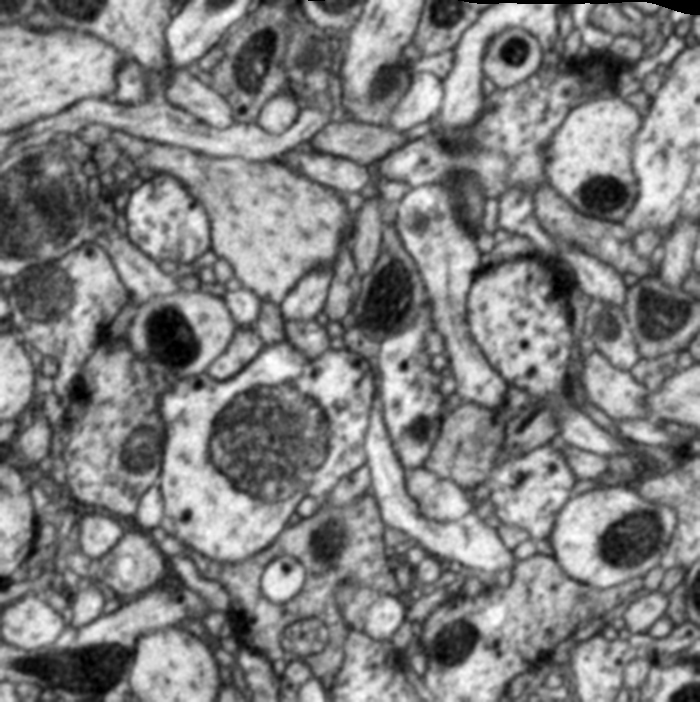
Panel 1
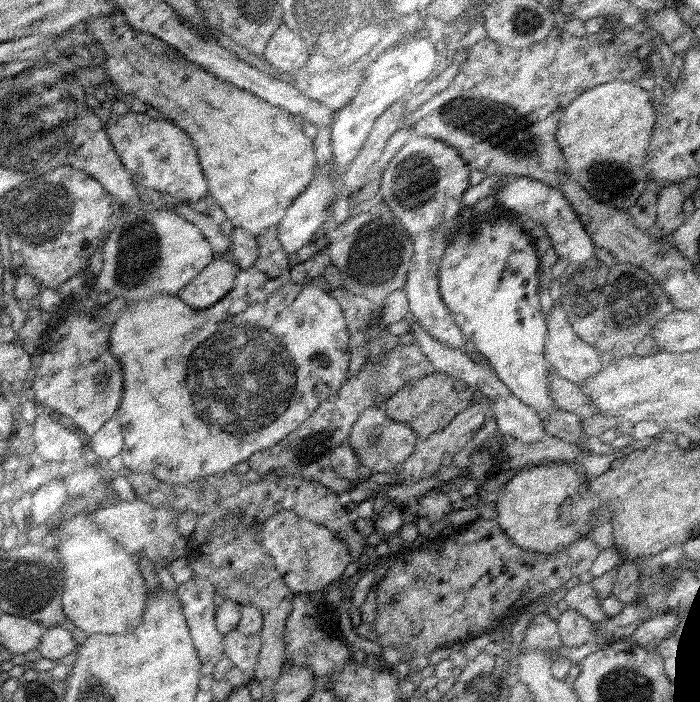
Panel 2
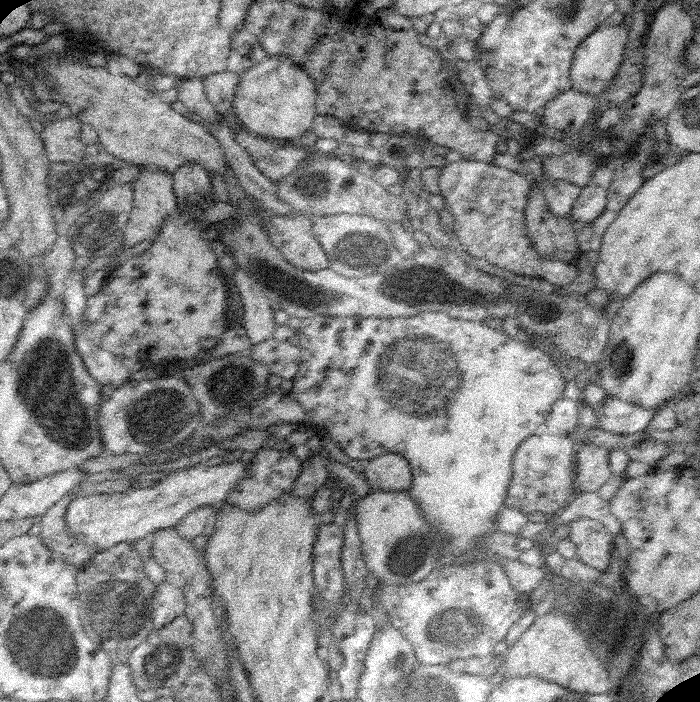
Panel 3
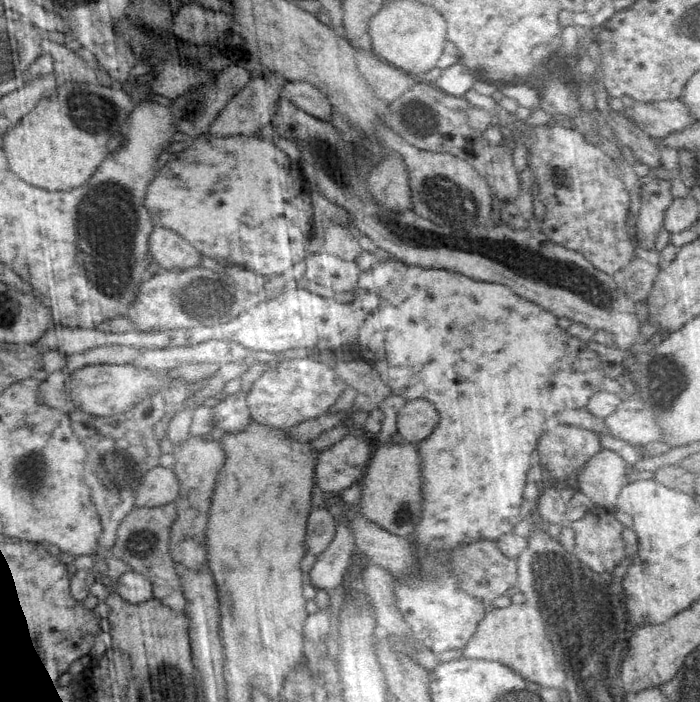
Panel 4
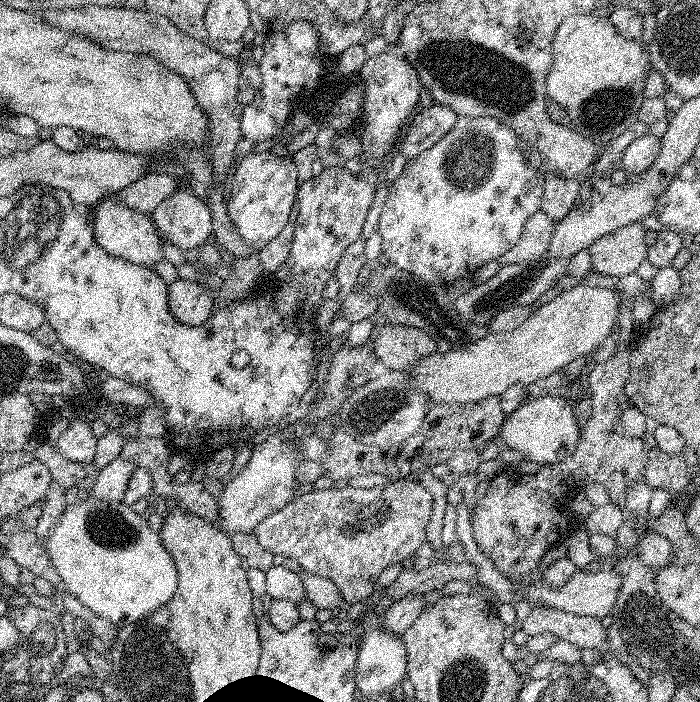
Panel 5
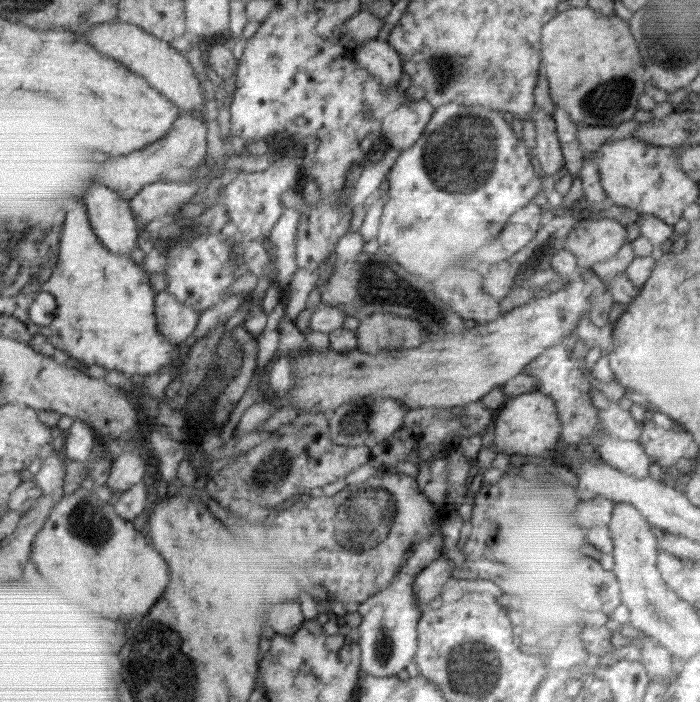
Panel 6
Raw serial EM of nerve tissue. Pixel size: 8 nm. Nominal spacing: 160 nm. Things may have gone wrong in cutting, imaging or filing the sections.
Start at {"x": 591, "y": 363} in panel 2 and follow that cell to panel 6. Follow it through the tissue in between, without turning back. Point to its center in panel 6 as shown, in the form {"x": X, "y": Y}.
{"x": 523, "y": 226}

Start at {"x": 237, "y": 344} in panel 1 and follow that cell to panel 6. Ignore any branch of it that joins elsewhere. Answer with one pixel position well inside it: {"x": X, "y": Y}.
{"x": 176, "y": 323}

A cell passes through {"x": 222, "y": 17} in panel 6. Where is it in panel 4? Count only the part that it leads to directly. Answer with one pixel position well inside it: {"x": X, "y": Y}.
{"x": 158, "y": 487}

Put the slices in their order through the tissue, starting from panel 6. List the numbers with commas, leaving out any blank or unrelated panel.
6, 5, 4, 3, 2, 1

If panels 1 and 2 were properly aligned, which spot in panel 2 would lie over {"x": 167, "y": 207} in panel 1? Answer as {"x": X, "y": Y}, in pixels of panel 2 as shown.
{"x": 161, "y": 137}

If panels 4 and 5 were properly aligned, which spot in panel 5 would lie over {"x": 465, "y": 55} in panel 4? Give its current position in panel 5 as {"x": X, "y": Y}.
{"x": 515, "y": 475}

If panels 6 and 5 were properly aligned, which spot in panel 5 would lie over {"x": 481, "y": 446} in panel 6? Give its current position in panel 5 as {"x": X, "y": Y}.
{"x": 480, "y": 450}

